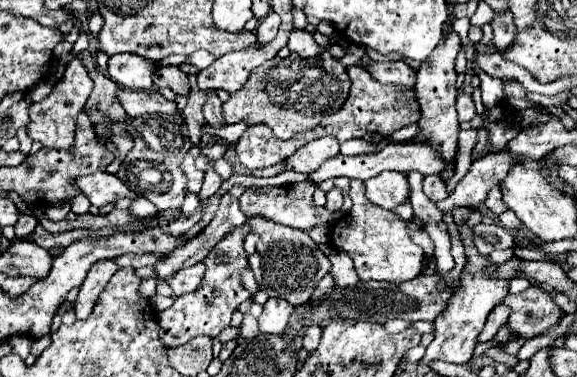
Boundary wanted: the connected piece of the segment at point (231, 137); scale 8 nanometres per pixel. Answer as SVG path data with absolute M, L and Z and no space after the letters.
M239 122L234 125L226 125L222 126L222 128L218 130L214 130L209 125L203 125L202 131L208 133L214 133L215 135L219 136L230 142L231 144L236 144L242 134L246 131L247 125L244 122Z

